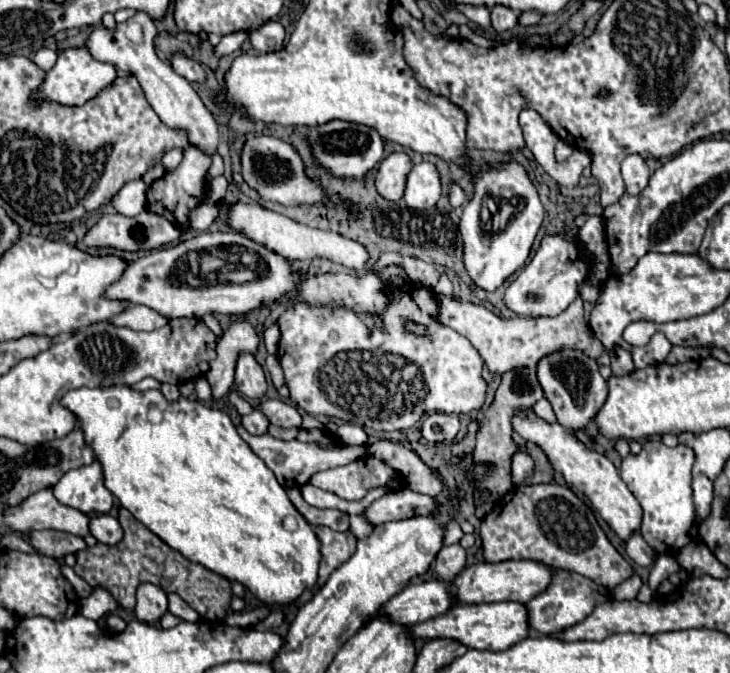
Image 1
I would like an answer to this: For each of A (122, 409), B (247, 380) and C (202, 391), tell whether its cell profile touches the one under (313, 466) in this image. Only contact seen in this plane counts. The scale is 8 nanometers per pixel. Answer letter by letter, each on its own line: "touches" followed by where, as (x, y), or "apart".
A: touches (261, 459)
B: apart
C: apart

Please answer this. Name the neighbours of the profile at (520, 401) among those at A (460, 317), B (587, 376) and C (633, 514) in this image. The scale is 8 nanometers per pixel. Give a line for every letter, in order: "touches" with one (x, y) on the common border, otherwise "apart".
A: touches (515, 367)
B: touches (539, 382)
C: touches (515, 411)

